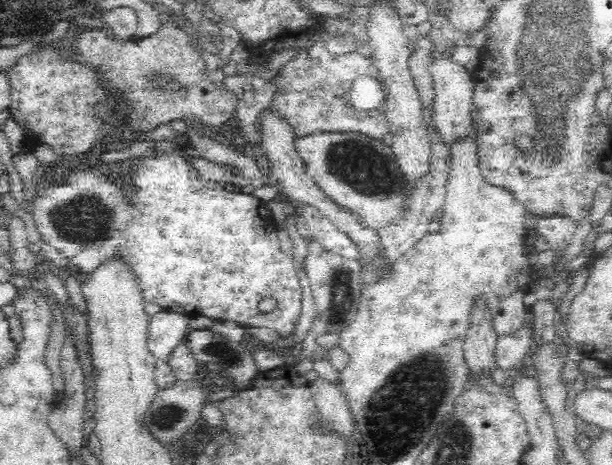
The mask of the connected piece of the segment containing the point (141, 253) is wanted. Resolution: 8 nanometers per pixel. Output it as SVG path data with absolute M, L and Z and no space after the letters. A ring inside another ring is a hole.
M173 136L171 144L175 144L175 152L163 152L163 154L153 154L153 156L131 156L129 160L121 166L119 172L105 172L97 163L96 158L92 157L89 160L87 153L75 155L76 162L73 166L69 166L61 178L61 182L53 178L46 172L47 186L43 188L32 189L29 192L29 212L35 222L35 228L39 232L39 238L55 248L57 252L61 252L67 258L72 267L79 270L79 277L87 277L93 274L103 265L119 265L123 269L123 273L127 273L127 277L131 277L131 284L137 289L139 297L147 302L156 302L160 304L165 311L181 312L187 316L208 316L216 320L232 320L243 327L261 326L272 327L280 336L289 337L293 334L295 326L298 324L299 316L301 316L301 287L295 269L295 263L291 253L283 253L279 247L279 239L277 239L277 231L275 218L272 213L266 208L264 202L250 194L240 192L231 192L231 198L227 196L227 190L223 192L223 187L220 183L207 181L201 177L199 172L191 165L190 157L185 158L183 150L191 147L190 141L185 136ZM265 296L272 296L278 300L278 305L271 313L260 311L258 302L263 300Z

